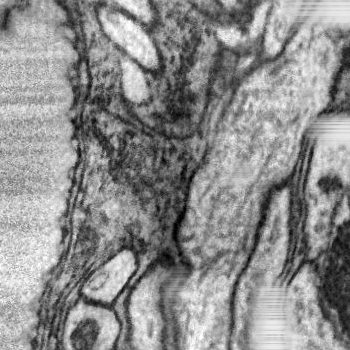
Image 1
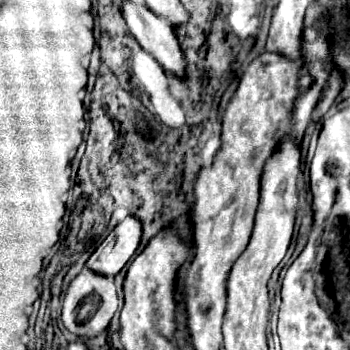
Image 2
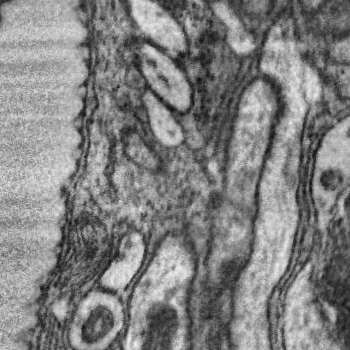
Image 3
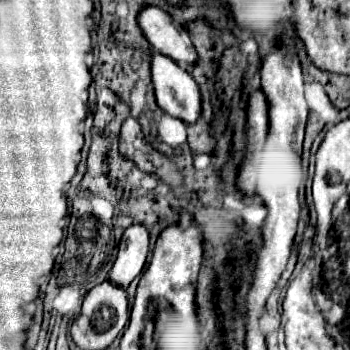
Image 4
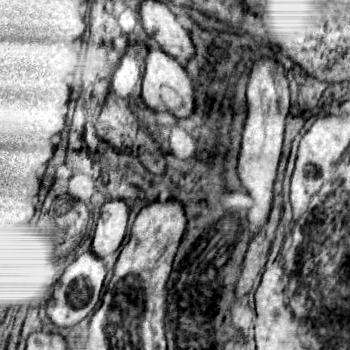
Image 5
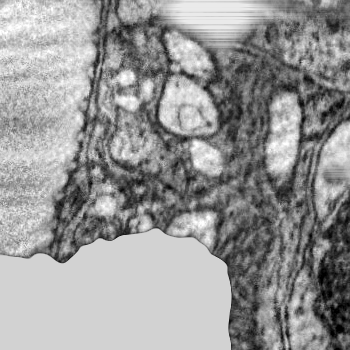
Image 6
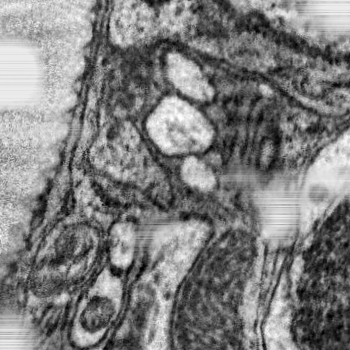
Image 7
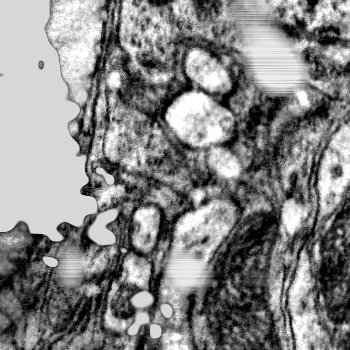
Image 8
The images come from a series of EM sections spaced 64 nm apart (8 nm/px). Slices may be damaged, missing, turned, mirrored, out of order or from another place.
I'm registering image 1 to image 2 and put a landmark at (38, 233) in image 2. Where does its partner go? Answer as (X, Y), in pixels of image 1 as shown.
(39, 258)

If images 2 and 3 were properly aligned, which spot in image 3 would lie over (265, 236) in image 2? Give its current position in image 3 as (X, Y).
(266, 251)

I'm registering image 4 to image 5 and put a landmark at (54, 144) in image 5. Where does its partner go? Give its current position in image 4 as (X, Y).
(74, 167)

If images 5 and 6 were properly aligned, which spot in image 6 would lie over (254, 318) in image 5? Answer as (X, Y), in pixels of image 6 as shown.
(285, 327)

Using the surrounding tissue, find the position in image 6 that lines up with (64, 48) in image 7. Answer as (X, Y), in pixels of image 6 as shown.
(74, 41)

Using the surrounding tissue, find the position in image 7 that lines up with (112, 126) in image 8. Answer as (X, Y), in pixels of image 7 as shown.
(97, 135)

